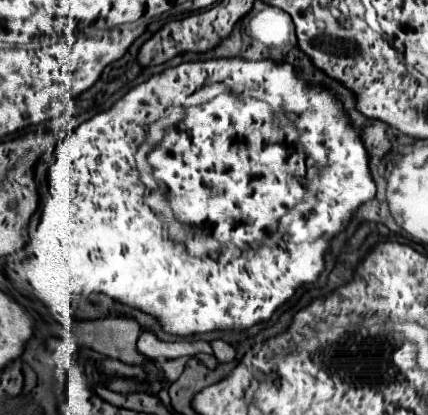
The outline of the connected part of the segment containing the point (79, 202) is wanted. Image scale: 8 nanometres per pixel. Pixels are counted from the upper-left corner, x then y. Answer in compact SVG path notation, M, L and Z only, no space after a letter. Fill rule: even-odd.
M212 59L212 61L196 61L196 63L182 63L182 65L178 65L178 67L174 67L174 69L166 69L166 71L164 71L164 73L160 73L160 75L156 75L156 77L152 77L152 79L150 79L150 81L146 81L146 83L142 83L142 85L140 85L140 87L134 87L134 89L132 89L132 91L128 91L128 93L126 93L126 95L124 95L124 97L122 97L122 99L120 99L120 101L117 101L117 102L115 102L115 103L114 103L114 107L112 107L112 109L110 109L110 111L106 111L106 113L102 113L102 115L94 115L94 117L92 117L92 119L90 119L90 121L86 121L86 123L82 123L82 125L80 125L80 127L78 127L78 129L76 129L76 131L74 131L74 133L72 133L72 137L68 137L68 139L64 139L64 143L62 143L62 145L60 145L60 147L58 147L58 151L56 151L56 163L54 163L54 165L52 165L52 167L50 167L50 171L48 171L48 191L50 191L50 195L52 195L52 197L46 197L46 199L44 199L44 203L42 203L42 221L40 221L40 225L38 225L38 229L36 229L36 233L32 233L32 235L30 235L30 239L32 239L32 241L30 241L30 253L32 253L32 255L30 255L30 259L26 259L26 261L24 261L24 267L26 267L26 271L28 271L28 279L30 279L30 283L32 283L32 285L34 285L34 291L38 291L38 295L40 295L40 297L42 297L42 299L44 299L44 301L46 301L46 303L48 303L48 305L68 305L68 307L74 307L74 305L76 305L76 303L78 303L78 299L80 299L80 297L82 297L82 295L84 295L84 297L86 297L86 295L90 295L90 293L106 293L106 295L108 295L108 297L112 297L112 299L116 299L116 301L120 301L120 303L126 303L126 305L130 305L130 307L138 307L138 309L142 309L142 311L146 311L146 313L150 313L150 315L154 315L154 317L156 317L156 319L158 319L158 321L160 321L160 323L162 323L162 327L164 327L164 329L166 329L166 331L168 331L168 333L174 333L174 335L192 335L192 333L206 333L206 331L214 331L214 329L246 329L246 327L252 327L252 325L256 325L256 323L260 323L260 321L266 321L266 319L270 319L270 315L272 315L272 313L274 313L274 311L276 311L276 309L278 309L278 307L280 307L280 305L282 305L282 303L284 303L284 301L286 301L286 299L288 299L288 297L292 297L292 295L294 295L294 289L296 289L296 287L300 287L300 285L302 285L302 283L308 283L308 281L316 281L316 277L318 277L318 275L320 275L320 273L322 273L322 269L324 269L324 261L322 261L322 255L324 255L324 251L326 251L326 247L328 247L328 239L330 239L330 237L332 237L332 235L334 235L334 233L336 233L336 231L340 231L340 229L342 229L342 227L344 227L344 225L346 225L346 221L348 221L348 219L350 219L350 217L352 217L352 215L354 215L354 211L356 211L356 209L358 209L358 207L360 207L360 205L362 205L362 203L364 203L364 201L368 201L368 199L372 199L372 197L374 197L374 191L376 191L376 185L374 185L374 181L372 181L372 177L370 177L370 175L368 175L368 153L366 153L366 149L364 149L364 145L362 145L362 143L360 143L360 139L358 139L358 137L360 137L360 135L358 135L358 129L354 129L354 127L352 127L352 125L350 125L350 121L348 121L348 117L346 117L346 113L344 113L344 111L342 111L342 105L340 105L340 101L336 101L336 97L334 97L334 95L332 95L332 93L330 93L330 91L326 91L326 89L322 89L322 87L306 87L306 83L302 83L302 81L298 81L298 79L296 79L296 77L294 77L294 67L292 67L292 65L274 65L274 63L272 63L272 61L240 61L240 59ZM152 97L156 97L156 107L150 107L150 105L148 105L148 103L152 103ZM198 105L201 105L201 106L199 106L199 111L196 111L196 116L194 116L194 107L193 107L193 106L198 106ZM284 115L288 115L288 118L289 118L289 119L290 119L290 120L291 120L291 121L293 121L293 122L294 122L294 124L295 124L295 125L296 125L296 127L297 127L297 128L298 128L298 129L299 129L299 130L300 130L300 131L301 131L301 132L302 132L302 135L301 135L301 137L300 137L300 135L298 135L298 131L296 131L296 129L294 129L294 125L290 125L290 121L288 121L288 119L286 119L286 117L284 117ZM158 119L161 119L161 120L163 120L163 121L162 121L162 123L161 123L161 125L162 125L162 126L163 126L163 127L164 127L164 129L163 129L163 132L161 132L161 139L158 139L158 141L160 141L160 142L161 142L161 141L162 141L162 140L163 140L163 137L164 137L164 134L165 134L165 130L166 130L166 129L167 129L167 128L170 128L170 127L174 127L174 129L180 129L180 131L168 131L168 135L166 135L166 137L164 137L164 141L162 141L162 143L160 143L160 145L158 145L158 146L156 146L156 149L155 149L155 150L153 150L153 151L152 151L152 152L151 152L151 153L150 153L150 154L149 154L149 156L148 156L148 162L149 162L149 163L150 163L150 165L151 165L151 166L152 166L152 167L153 167L153 169L154 169L154 176L155 176L155 178L157 178L157 179L161 179L161 180L162 180L162 182L163 182L163 183L164 183L164 185L166 185L166 195L168 195L168 201L170 201L170 205L172 205L172 209L174 209L174 217L173 217L173 221L174 221L174 222L172 222L172 223L175 223L175 221L177 221L177 222L178 222L178 223L192 223L192 225L196 225L196 227L198 227L198 229L202 229L202 231L206 231L206 235L212 235L212 237L216 237L216 239L220 239L220 241L230 241L230 243L234 243L234 245L238 245L238 247L234 247L234 253L232 253L232 251L230 251L230 249L228 249L228 247L224 247L224 251L222 251L222 253L214 253L214 251L212 251L212 253L202 253L202 255L192 255L192 253L190 253L190 251L188 251L188 249L186 249L186 245L184 245L184 243L178 243L178 241L172 241L172 239L170 239L170 235L168 235L168 232L169 232L169 228L168 228L168 227L166 227L166 224L167 224L167 222L169 222L169 221L167 221L167 219L170 219L170 218L171 218L171 210L157 210L157 209L158 209L158 208L151 208L151 209L150 209L150 207L148 207L148 205L146 205L146 203L144 203L144 197L146 197L146 195L148 195L148 189L146 189L146 187L144 187L144 185L142 185L142 183L140 183L140 173L138 173L138 169L136 169L136 161L134 161L134 153L136 153L136 149L138 149L138 147L140 147L140 145L142 145L142 143L144 143L144 139L146 139L146 131L148 131L148 125L150 125L150 123L156 123L156 121L158 121ZM301 143L302 143L302 148L303 148L303 151L304 151L304 153L305 153L305 155L307 155L307 156L308 156L308 155L309 155L309 156L310 156L310 155L317 155L317 154L327 154L327 160L328 160L328 162L327 162L327 164L326 164L326 165L325 165L325 166L324 166L324 167L322 167L322 168L321 168L321 169L320 169L320 170L319 170L319 173L318 173L318 179L320 179L320 184L319 184L319 187L318 187L318 191L317 191L317 193L316 193L316 205L315 205L315 207L314 207L314 208L313 208L313 210L312 210L312 212L311 212L311 213L309 213L309 214L308 214L308 215L306 215L306 218L305 218L305 220L302 220L302 218L301 218L301 217L300 217L300 216L299 216L299 218L298 218L298 217L297 217L297 212L289 212L289 213L288 213L288 214L286 214L286 215L285 215L285 216L284 216L284 217L283 217L283 218L282 218L282 219L281 219L281 220L279 220L279 223L278 223L278 219L280 219L280 217L282 217L282 215L284 215L284 213L286 213L286 211L288 211L288 209L290 209L290 207L294 207L294 205L296 205L296 203L298 203L298 201L300 201L300 199L302 199L302 193L304 193L304 189L302 189L302 181L304 181L304 175L306 175L306 157L304 157L304 153L302 153L302 149L300 149L300 145L299 145L299 144L301 144ZM286 219L287 219L287 220L288 220L288 221L289 221L289 224L290 224L290 221L291 221L291 226L290 226L290 232L286 232L286 230L288 230L288 229L287 229L287 227L285 227L285 225L284 225L284 221L285 221L285 222L286 222Z

